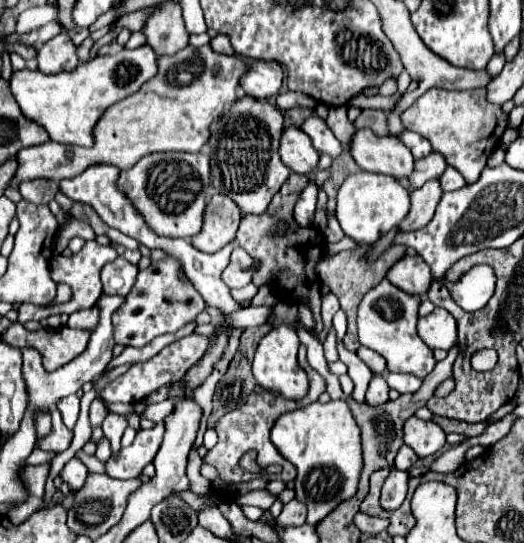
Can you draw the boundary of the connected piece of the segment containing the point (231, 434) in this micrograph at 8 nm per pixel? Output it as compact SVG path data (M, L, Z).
M300 346L300 352L298 352L298 364L300 368L308 374L308 382L310 382L310 388L308 388L308 394L300 400L286 400L282 398L280 394L274 394L266 388L260 388L256 386L254 392L248 396L248 402L228 414L224 414L224 418L220 418L220 422L214 426L216 434L218 434L218 444L214 448L208 450L208 454L202 458L204 464L210 464L218 470L218 476L216 480L212 482L212 490L220 496L226 494L226 484L240 484L240 482L248 482L254 478L254 474L246 472L240 468L240 458L248 452L248 450L256 450L258 452L258 462L260 466L268 466L268 464L280 464L284 470L282 474L278 474L276 478L278 480L284 480L284 482L290 482L296 478L296 466L292 462L288 462L278 450L276 446L270 442L270 430L274 426L274 422L284 414L284 412L290 412L290 410L296 410L296 408L302 408L314 400L318 400L318 396L326 390L326 380L314 370L310 368L308 360L306 360L306 346Z

